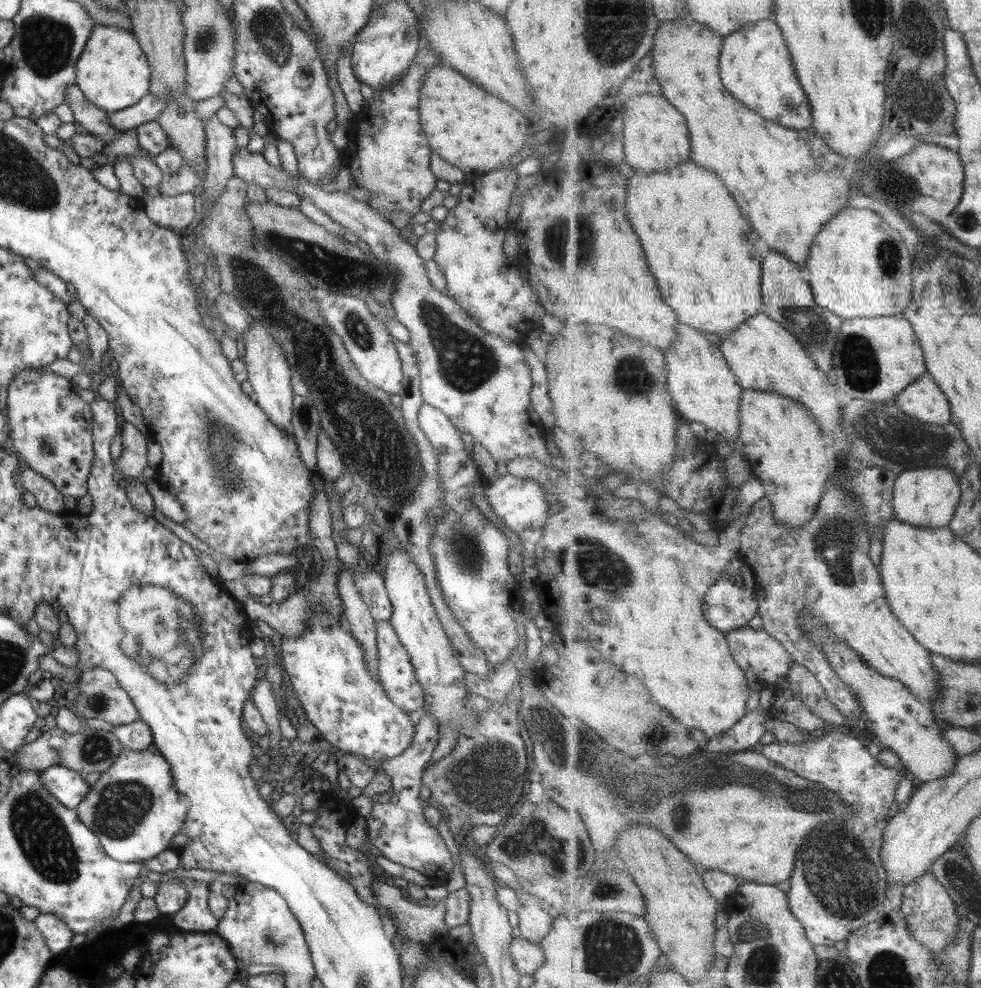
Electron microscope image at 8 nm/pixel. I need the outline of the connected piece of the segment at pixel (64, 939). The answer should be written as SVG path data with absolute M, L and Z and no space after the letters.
M39 913L39 916L32 922L37 932L43 937L45 946L54 957L65 952L71 940L75 938L67 925L51 914Z

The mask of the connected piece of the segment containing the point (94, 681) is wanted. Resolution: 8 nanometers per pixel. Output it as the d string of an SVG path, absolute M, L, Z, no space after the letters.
M97 667L82 672L76 687L73 706L80 718L99 718L114 727L138 719L133 703L117 686L117 681L110 672Z

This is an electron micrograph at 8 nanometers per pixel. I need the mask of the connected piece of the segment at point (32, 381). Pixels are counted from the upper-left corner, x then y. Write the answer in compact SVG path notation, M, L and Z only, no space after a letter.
M39 369L33 370L21 370L21 372L14 374L13 378L8 382L7 385L7 425L9 425L8 439L11 446L11 450L18 456L20 455L21 460L24 460L28 464L28 468L40 474L43 478L46 478L64 497L65 495L72 496L78 500L86 492L86 478L87 473L90 469L90 464L93 458L92 451L92 414L90 406L87 402L83 401L77 393L75 393L74 385L71 381L57 375L53 372L39 372Z

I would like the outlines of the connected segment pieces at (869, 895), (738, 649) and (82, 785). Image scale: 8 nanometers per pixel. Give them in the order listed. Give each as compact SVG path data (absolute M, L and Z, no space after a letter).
M830 729L829 732L823 733L820 737L813 736L809 742L803 744L784 744L776 741L759 749L769 760L783 764L785 769L839 793L839 797L847 801L853 809L853 814L819 826L819 832L813 830L809 834L811 838L805 840L805 844L797 854L795 870L790 878L791 887L787 893L790 900L789 907L805 927L808 939L814 945L831 946L839 940L846 940L854 930L890 916L883 912L883 902L887 900L889 886L888 869L885 868L881 858L881 849L885 844L888 822L897 810L894 807L895 792L905 776L898 769L885 767L880 759L871 755L864 742L853 736L847 736L842 729L836 732Z
M741 627L726 633L733 658L745 672L753 672L760 683L776 686L777 680L788 678L794 660L791 653L763 628Z
M49 766L39 774L39 783L61 806L74 810L85 797L89 785L83 774L68 770L63 766Z

